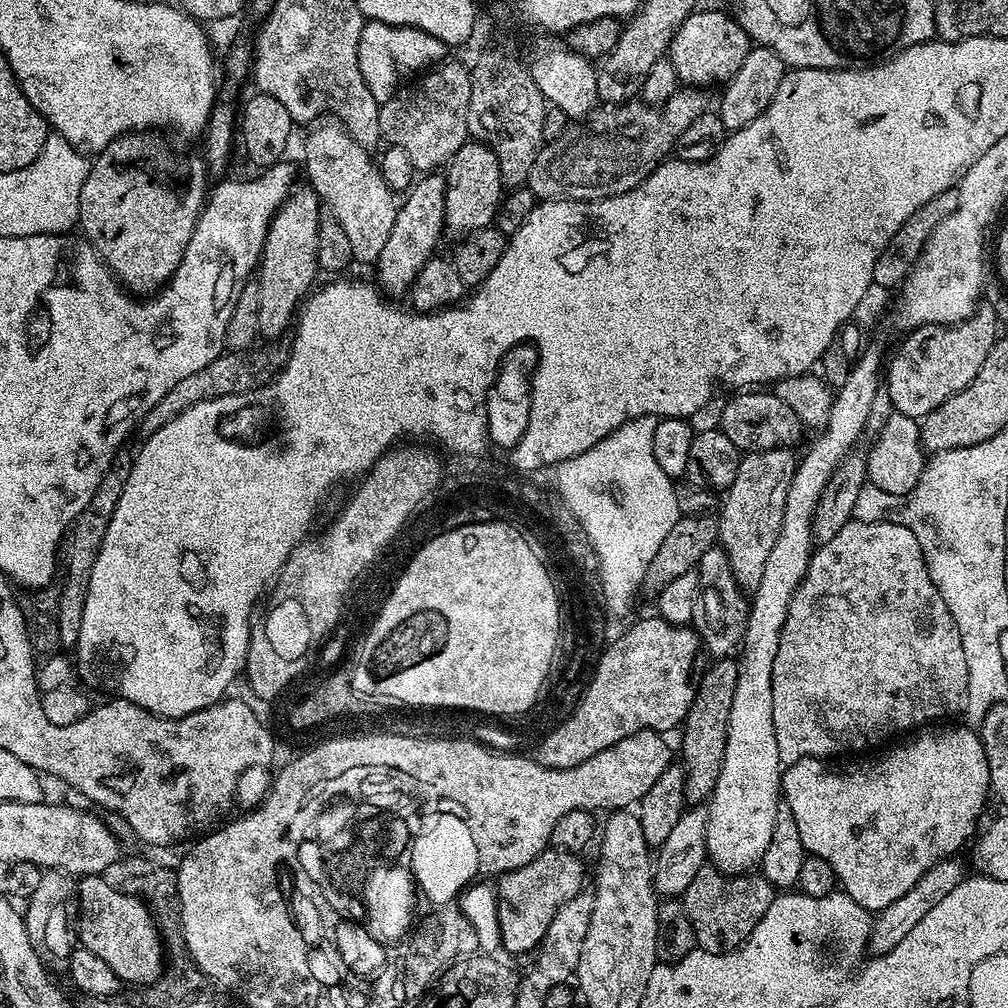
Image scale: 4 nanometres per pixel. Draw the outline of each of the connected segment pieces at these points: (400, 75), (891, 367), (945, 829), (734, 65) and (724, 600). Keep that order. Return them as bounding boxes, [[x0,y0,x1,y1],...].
[[358,20,445,105],[886,302,996,418],[782,726,990,914],[668,10,750,86],[694,546,749,658]]

